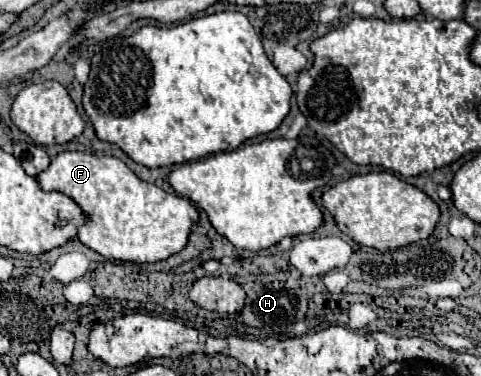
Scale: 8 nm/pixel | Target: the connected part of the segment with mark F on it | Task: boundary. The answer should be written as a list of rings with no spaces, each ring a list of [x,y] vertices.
[[[60,152],[36,180],[42,190],[58,190],[76,200],[76,204],[90,216],[78,230],[78,240],[108,260],[138,264],[166,260],[188,244],[192,226],[200,216],[190,200],[140,180],[114,156]]]

